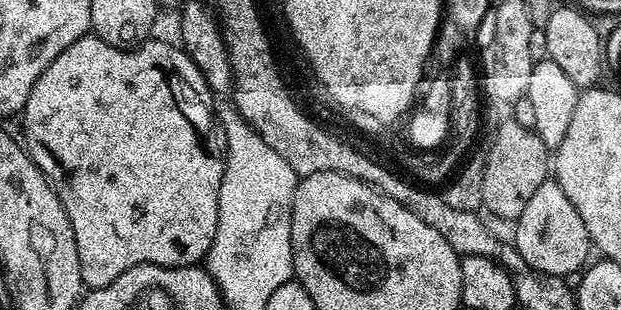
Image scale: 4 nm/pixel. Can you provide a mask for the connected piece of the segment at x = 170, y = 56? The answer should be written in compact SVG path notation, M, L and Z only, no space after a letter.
M95 34L84 35L78 41L74 41L74 45L58 53L54 61L50 61L42 77L34 81L34 89L30 89L30 97L22 112L23 146L58 193L70 217L70 225L74 229L74 241L78 245L78 265L84 286L88 289L110 285L114 277L122 277L126 269L134 269L143 263L159 267L190 267L199 264L207 256L214 241L214 233L218 229L218 193L222 189L222 173L228 150L220 120L216 117L214 92L183 46L175 42L163 43L156 38L149 38L131 49L125 49L112 47L106 41L96 38Z

